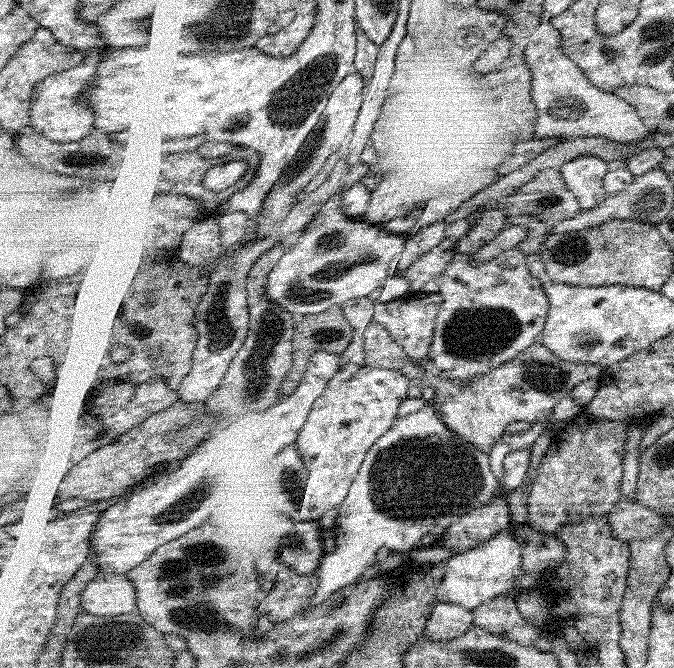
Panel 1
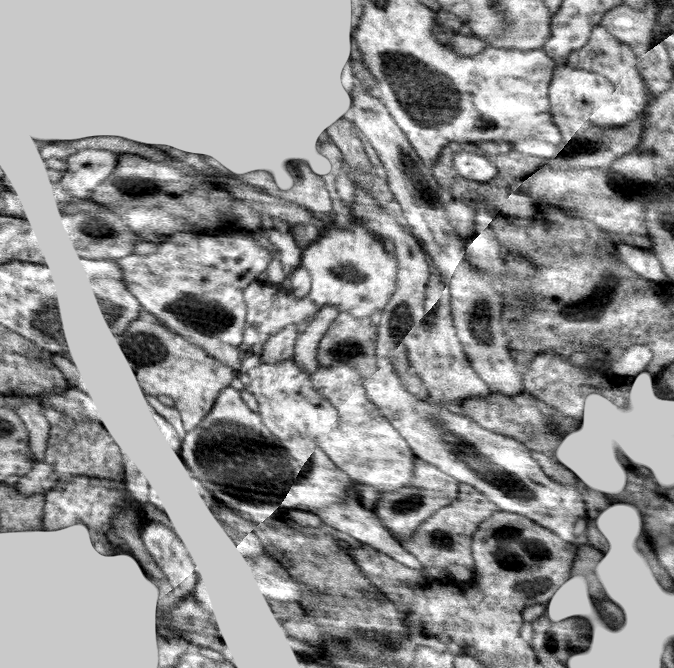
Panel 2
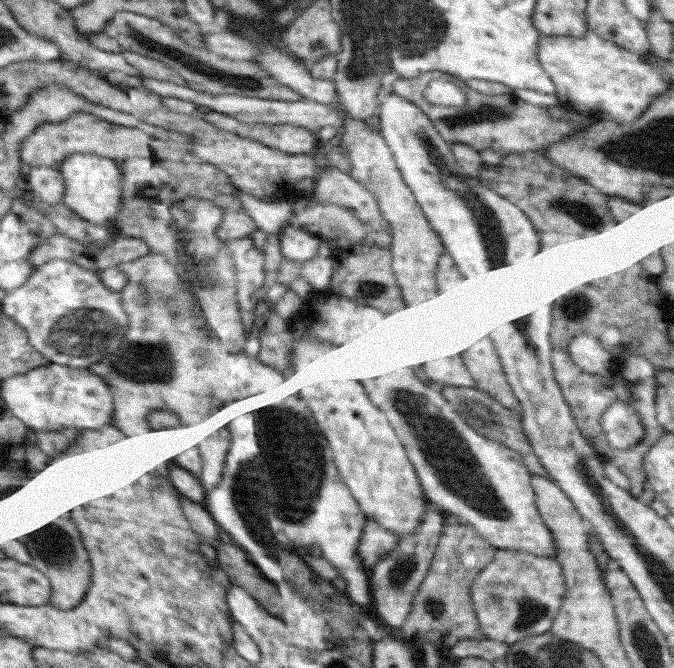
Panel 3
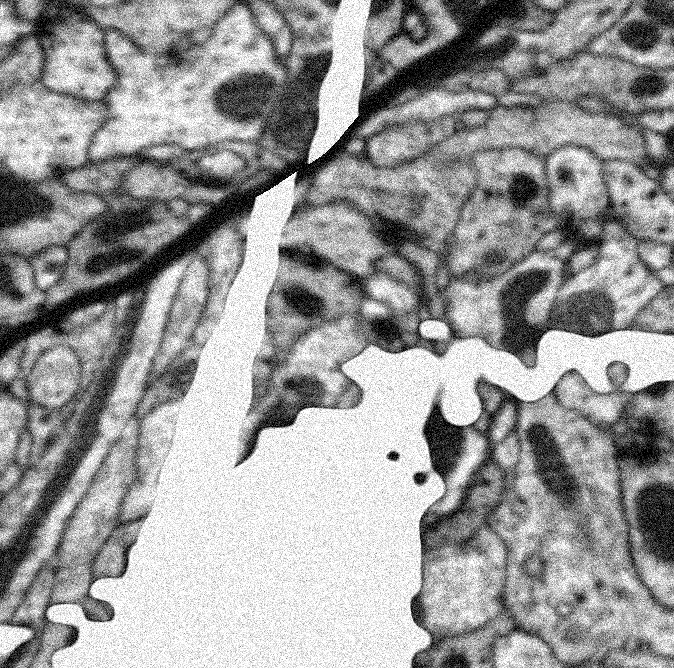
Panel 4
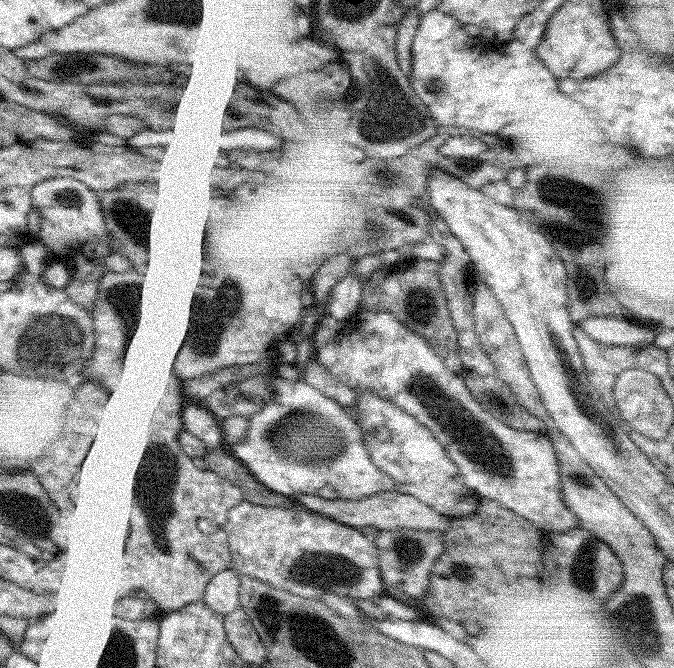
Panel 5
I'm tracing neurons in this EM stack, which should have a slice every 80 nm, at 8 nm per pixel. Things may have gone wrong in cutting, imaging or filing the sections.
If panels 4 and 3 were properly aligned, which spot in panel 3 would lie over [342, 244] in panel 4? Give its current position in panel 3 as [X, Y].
[339, 223]

